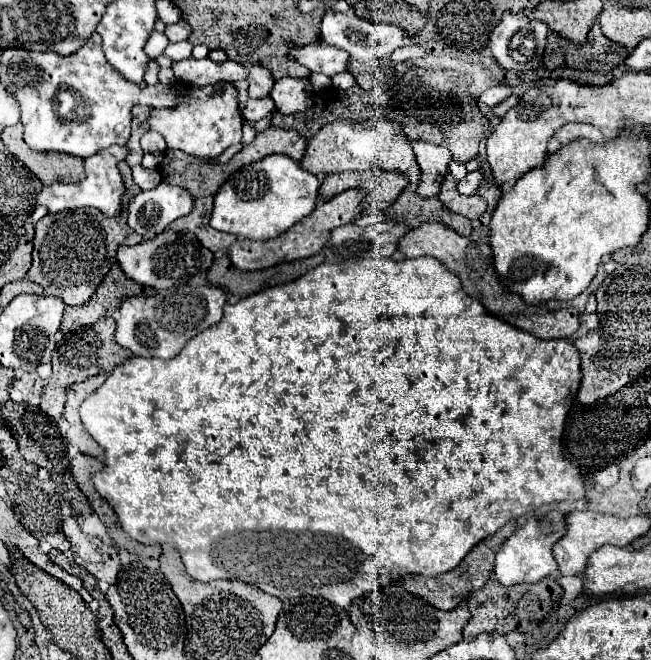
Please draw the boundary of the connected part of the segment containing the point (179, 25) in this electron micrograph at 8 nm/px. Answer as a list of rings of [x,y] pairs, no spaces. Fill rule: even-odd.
[[[180,20],[180,22],[176,22],[176,24],[166,26],[166,32],[164,32],[164,34],[168,36],[170,42],[188,40],[188,36],[190,36],[190,24],[186,24],[184,20]]]

